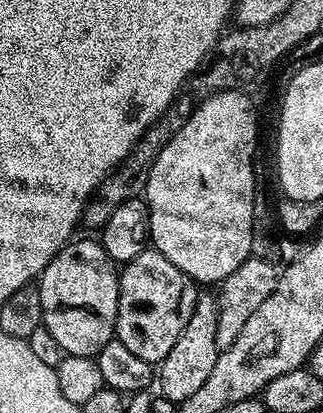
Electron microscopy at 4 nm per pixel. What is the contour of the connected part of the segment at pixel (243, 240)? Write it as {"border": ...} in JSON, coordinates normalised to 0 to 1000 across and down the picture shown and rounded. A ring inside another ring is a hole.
{"border":[[[684,220],[622,242],[613,262],[594,274],[594,283],[582,283],[570,312],[557,312],[557,322],[545,322],[545,332],[533,332],[533,341],[520,341],[520,351],[508,351],[508,361],[495,361],[495,380],[477,385],[477,397],[464,404],[464,424],[452,431],[446,479],[452,504],[464,511],[464,588],[474,605],[520,622],[520,632],[533,632],[533,642],[545,642],[545,651],[557,651],[557,661],[570,661],[613,690],[628,690],[625,685],[687,688],[706,668],[731,661],[731,651],[743,651],[743,642],[755,642],[755,632],[777,625],[780,617],[789,559],[783,550],[786,421],[793,416],[786,344],[799,337],[799,278],[786,271],[786,249],[774,237],[777,232],[759,220]]]}

